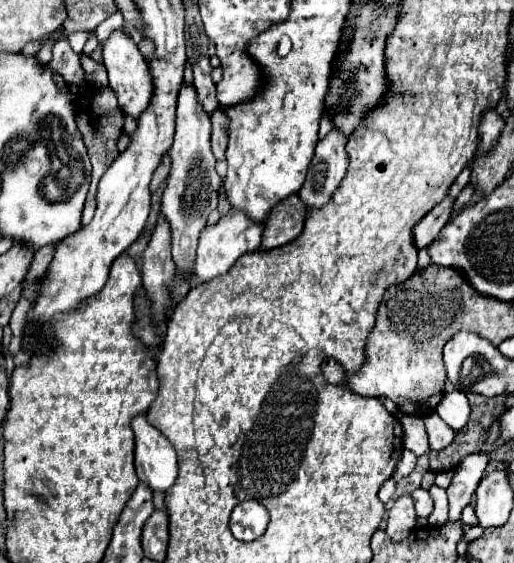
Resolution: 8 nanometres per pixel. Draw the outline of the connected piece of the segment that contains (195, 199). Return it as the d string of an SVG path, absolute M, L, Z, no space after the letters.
M183 81L177 97L175 139L171 149L167 151L171 157L171 173L161 197L161 213L169 219L171 225L175 265L187 275L193 273L193 255L197 249L197 239L201 229L207 225L209 213L217 207L217 193L223 183L223 179L215 171L215 155L211 153L209 137L211 137L211 119L203 111L195 87Z

